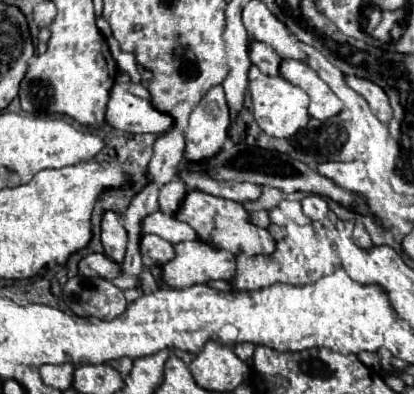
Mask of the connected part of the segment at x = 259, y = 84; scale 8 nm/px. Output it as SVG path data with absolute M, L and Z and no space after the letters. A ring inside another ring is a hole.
M256 65L250 67L248 77L250 77L250 93L252 93L252 111L264 133L275 138L291 138L306 128L306 123L310 120L310 115L308 115L310 99L300 87L288 83L282 77L268 77L260 73Z

